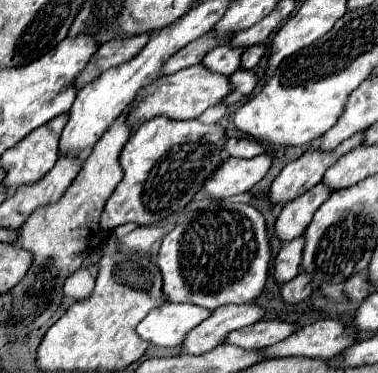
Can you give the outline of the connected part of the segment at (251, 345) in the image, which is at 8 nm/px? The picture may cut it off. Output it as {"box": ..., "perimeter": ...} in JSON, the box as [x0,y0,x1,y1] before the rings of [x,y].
{"box":[225,321,297,349],"perimeter":[[[259,321],[251,327],[243,327],[227,335],[225,343],[233,343],[243,349],[265,349],[271,347],[283,339],[287,339],[291,333],[297,331],[295,323],[285,321]]]}

